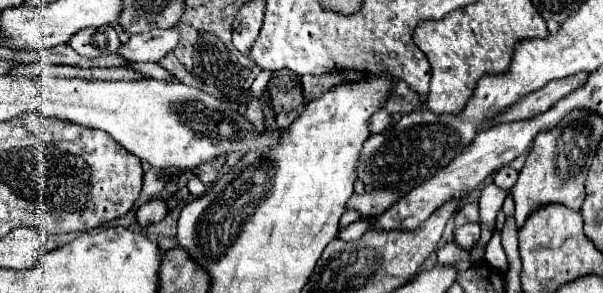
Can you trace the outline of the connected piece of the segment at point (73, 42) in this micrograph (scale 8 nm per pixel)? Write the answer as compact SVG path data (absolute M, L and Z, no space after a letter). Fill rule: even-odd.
M101 26L101 28L83 28L81 32L73 34L69 40L69 46L85 58L97 58L97 56L107 56L113 54L119 48L119 38L117 32L111 26Z

